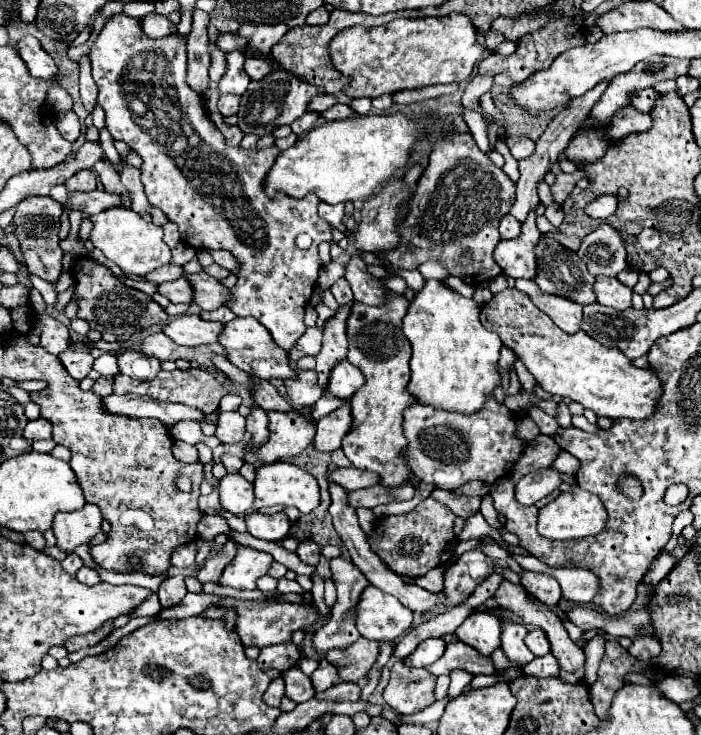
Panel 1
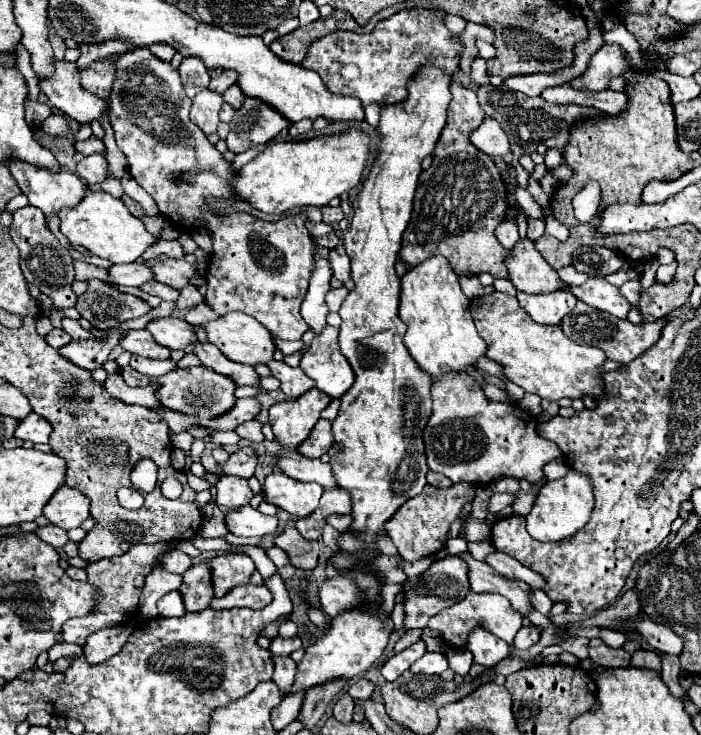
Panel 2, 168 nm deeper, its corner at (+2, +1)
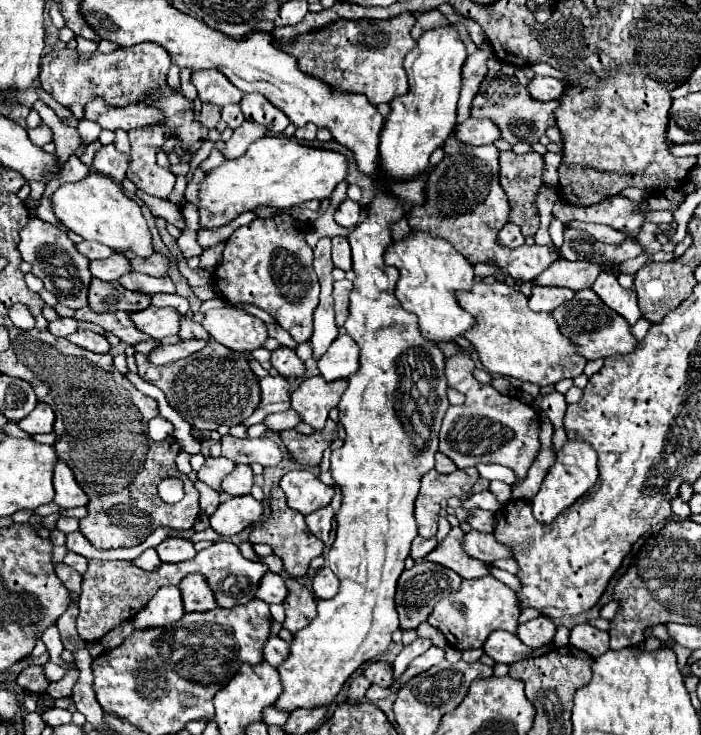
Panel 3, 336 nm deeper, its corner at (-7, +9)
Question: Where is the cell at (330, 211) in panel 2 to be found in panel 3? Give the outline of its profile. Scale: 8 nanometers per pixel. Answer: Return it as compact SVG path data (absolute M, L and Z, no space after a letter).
M344 199L344 201L338 205L334 219L336 219L336 223L338 223L340 227L354 227L354 225L358 223L358 219L360 219L360 213L362 213L360 203L356 203L356 201L352 201L352 199Z

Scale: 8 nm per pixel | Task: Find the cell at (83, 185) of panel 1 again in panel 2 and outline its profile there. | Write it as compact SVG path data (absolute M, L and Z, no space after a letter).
M89 155L81 163L77 163L77 175L87 183L101 183L107 177L107 161L103 155Z

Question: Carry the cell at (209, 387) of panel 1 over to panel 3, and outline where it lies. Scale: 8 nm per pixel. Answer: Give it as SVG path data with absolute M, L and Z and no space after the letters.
M210 341L202 351L196 351L184 361L174 361L172 365L152 365L142 353L136 353L134 359L138 375L146 383L152 383L164 391L170 407L176 409L194 429L220 431L224 427L240 425L260 405L260 385L248 357L240 351L230 351L216 341Z

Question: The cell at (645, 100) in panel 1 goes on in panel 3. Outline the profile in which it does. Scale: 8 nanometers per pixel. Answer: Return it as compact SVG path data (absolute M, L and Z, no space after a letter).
M534 75L526 89L528 93L532 93L532 97L536 97L536 101L552 101L552 99L560 99L560 95L566 89L566 83L554 77Z

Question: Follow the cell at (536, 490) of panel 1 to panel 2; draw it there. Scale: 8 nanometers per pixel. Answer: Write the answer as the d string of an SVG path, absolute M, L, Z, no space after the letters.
M495 493L495 495L491 497L491 501L489 501L489 511L491 511L491 513L497 513L497 511L501 511L503 507L513 505L513 503L515 503L515 493Z

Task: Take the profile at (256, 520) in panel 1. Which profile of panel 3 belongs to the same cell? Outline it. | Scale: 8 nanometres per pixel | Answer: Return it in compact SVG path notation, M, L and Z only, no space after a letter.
M251 494L232 497L226 503L220 503L218 509L210 515L210 527L218 535L234 535L256 523L262 517L262 503Z

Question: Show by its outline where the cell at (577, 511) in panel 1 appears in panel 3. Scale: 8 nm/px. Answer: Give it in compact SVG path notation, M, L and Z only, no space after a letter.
M574 437L568 439L560 451L556 451L556 461L554 465L548 469L540 491L536 493L536 497L532 499L532 509L534 509L534 517L540 523L552 523L566 507L570 507L576 499L580 499L586 491L590 491L594 487L598 479L598 467L596 467L596 451L582 439Z

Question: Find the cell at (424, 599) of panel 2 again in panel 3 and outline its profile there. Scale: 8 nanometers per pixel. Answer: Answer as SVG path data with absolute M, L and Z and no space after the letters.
M420 559L414 563L412 569L406 569L400 575L398 581L398 589L396 589L396 611L400 617L400 631L408 631L408 629L416 629L422 621L426 621L434 609L434 605L448 597L450 593L456 593L456 589L460 587L462 577L458 573L454 573L448 567L442 567L438 563L430 563L426 559Z

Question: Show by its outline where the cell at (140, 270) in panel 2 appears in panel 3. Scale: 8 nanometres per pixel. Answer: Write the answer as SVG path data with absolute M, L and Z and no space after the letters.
M112 253L108 259L90 261L90 273L92 273L92 277L102 279L102 281L116 281L124 273L130 273L130 263L124 255Z

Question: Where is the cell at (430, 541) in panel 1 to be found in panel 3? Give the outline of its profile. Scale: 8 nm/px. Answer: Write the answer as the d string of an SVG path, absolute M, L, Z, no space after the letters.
M436 469L428 471L422 477L422 489L416 497L416 521L418 535L434 537L438 529L438 513L442 501L450 497L466 495L472 485L478 481L478 471L472 469L456 469L454 473L442 475Z

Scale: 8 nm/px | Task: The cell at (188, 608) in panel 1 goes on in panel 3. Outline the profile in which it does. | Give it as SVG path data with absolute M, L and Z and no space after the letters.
M270 571L264 575L264 579L258 587L258 593L256 593L256 597L266 603L282 603L286 595L288 595L288 591L286 591L284 579L280 575L270 573Z

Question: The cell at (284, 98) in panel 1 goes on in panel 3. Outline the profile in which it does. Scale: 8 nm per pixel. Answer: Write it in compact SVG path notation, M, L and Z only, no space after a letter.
M244 121L236 131L234 135L224 143L224 147L220 149L220 153L226 157L226 159L236 159L240 155L246 153L248 145L260 137L264 137L268 133L268 129L264 125L256 125L256 123L248 123Z

